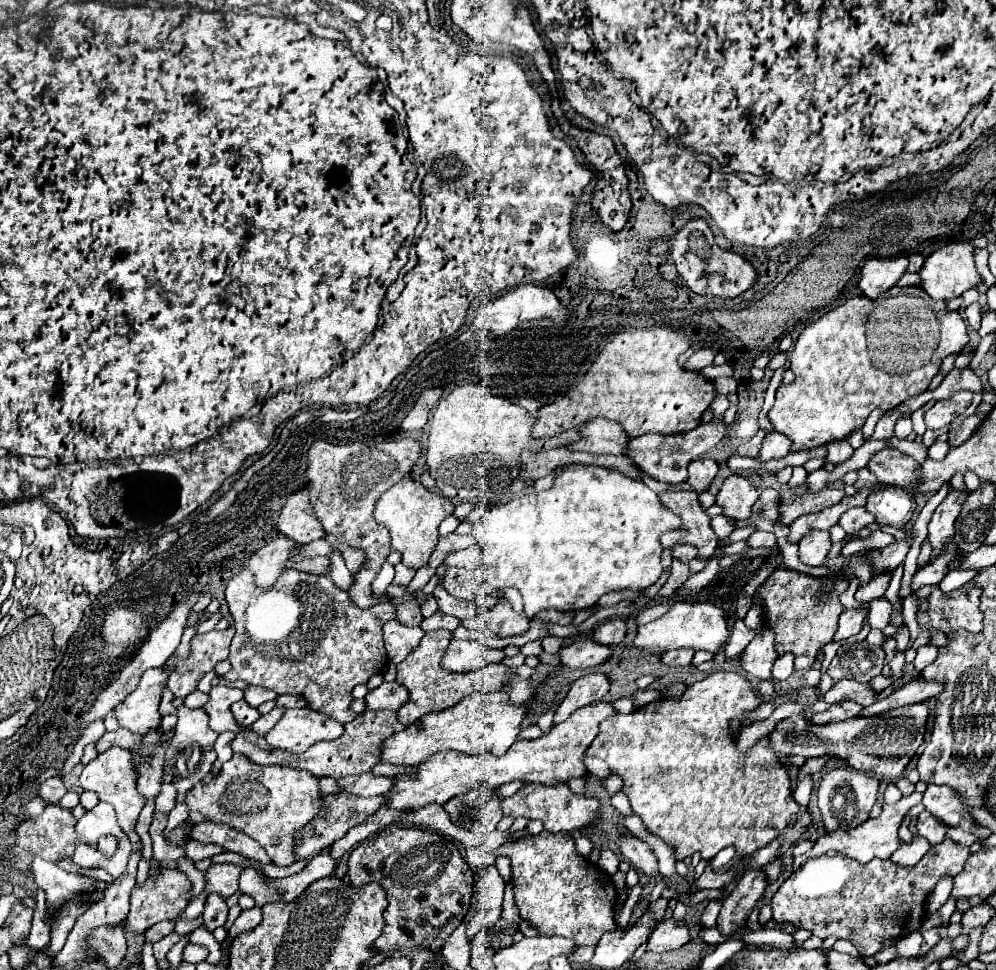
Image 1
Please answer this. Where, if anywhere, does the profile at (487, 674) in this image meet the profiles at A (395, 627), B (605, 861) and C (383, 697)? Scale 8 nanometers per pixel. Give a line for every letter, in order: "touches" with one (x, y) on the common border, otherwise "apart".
A: touches (411, 650)
B: apart
C: touches (407, 691)

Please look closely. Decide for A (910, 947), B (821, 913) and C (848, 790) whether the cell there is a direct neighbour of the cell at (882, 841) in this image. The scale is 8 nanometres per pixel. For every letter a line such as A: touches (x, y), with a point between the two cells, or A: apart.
A: apart
B: touches (842, 855)
C: touches (847, 829)

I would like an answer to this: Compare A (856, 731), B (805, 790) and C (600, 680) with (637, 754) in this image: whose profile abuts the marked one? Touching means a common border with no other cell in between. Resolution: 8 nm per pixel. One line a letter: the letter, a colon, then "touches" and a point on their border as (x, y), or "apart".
A: touches (770, 745)
B: touches (795, 800)
C: apart

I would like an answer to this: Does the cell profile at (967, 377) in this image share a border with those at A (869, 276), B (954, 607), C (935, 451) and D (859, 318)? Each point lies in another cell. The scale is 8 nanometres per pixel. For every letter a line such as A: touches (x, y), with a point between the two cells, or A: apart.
A: apart
B: apart
C: apart
D: touches (905, 401)

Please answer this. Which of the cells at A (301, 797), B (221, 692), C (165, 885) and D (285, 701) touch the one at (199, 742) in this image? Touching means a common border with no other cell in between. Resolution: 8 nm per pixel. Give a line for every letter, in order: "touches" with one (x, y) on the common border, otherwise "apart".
A: touches (190, 789)
B: touches (209, 722)
C: apart
D: apart

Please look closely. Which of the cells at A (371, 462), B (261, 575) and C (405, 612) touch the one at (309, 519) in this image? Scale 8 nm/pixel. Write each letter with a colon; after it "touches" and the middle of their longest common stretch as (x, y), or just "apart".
A: touches (314, 511)
B: touches (292, 538)
C: apart

